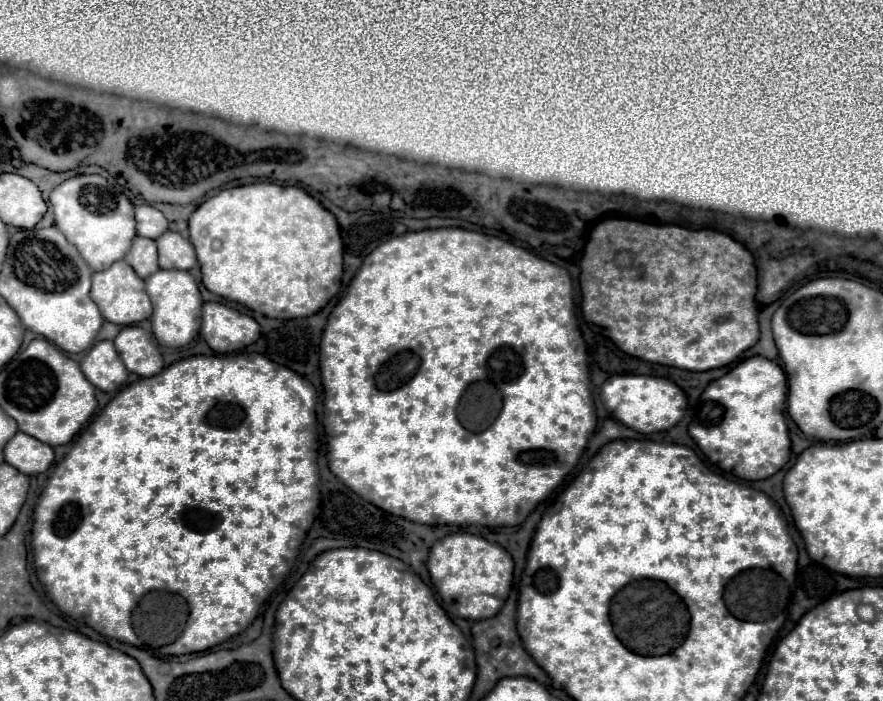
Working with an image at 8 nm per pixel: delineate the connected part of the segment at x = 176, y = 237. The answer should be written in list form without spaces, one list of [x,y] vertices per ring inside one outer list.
[[[165,232],[157,240],[159,250],[159,266],[161,268],[175,268],[175,270],[191,270],[197,264],[195,248],[189,240],[185,240],[177,232]]]

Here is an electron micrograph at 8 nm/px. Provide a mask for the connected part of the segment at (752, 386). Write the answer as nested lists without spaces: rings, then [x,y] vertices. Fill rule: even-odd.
[[[763,356],[747,358],[703,390],[689,434],[709,462],[721,470],[743,480],[769,478],[789,462],[791,454],[791,440],[783,414],[785,400],[787,380],[781,366]]]

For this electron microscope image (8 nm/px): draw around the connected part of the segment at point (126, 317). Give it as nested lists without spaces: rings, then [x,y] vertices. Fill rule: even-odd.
[[[119,260],[111,268],[93,274],[91,298],[97,304],[97,308],[101,310],[103,318],[113,324],[119,324],[119,326],[131,326],[141,320],[147,320],[151,316],[151,308],[153,308],[150,298],[145,292],[145,282],[133,272],[133,268],[125,260]]]

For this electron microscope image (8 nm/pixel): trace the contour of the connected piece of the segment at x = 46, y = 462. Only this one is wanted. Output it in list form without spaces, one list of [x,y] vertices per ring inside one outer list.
[[[17,432],[5,444],[3,454],[7,464],[17,468],[19,472],[25,472],[27,476],[45,472],[53,462],[53,448],[25,432]]]

